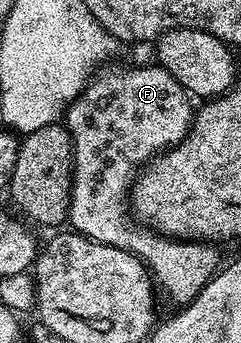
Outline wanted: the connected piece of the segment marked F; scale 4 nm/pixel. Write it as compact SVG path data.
M151 64L152 66L116 66L113 70L101 69L85 86L83 92L77 96L73 102L68 103L66 107L66 118L68 114L68 122L66 121L66 129L69 136L72 137L72 187L68 196L68 216L67 225L71 227L77 234L84 234L90 240L101 242L102 244L110 244L114 248L122 248L126 252L130 252L135 258L140 259L145 266L148 267L148 273L151 274L155 289L158 291L159 297L164 298L172 305L172 308L183 308L190 305L198 296L198 292L202 292L202 288L206 288L206 284L216 271L221 269L220 254L215 245L210 242L193 242L191 240L173 240L157 234L156 231L148 229L146 226L140 225L135 217L130 213L130 191L132 183L136 181L136 175L152 161L158 154L164 153L165 150L171 150L173 146L177 146L181 140L188 135L188 131L192 128L192 119L194 117L194 106L191 106L190 95L187 90L183 90L178 84L178 80L174 80L174 76L170 76L170 72L163 70L159 64Z

